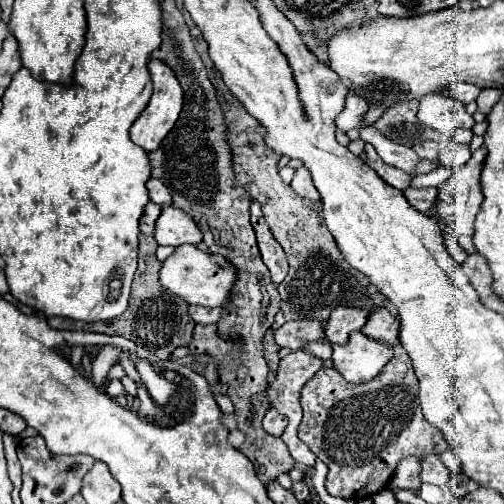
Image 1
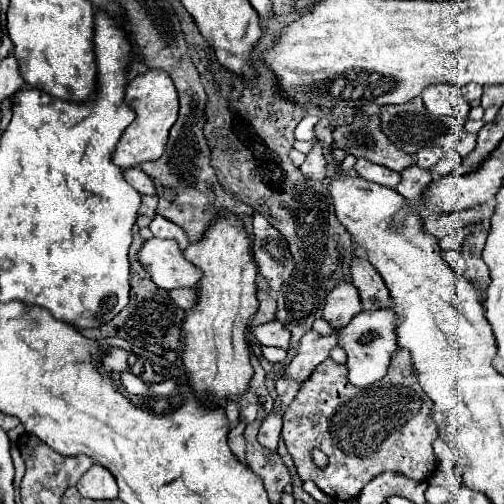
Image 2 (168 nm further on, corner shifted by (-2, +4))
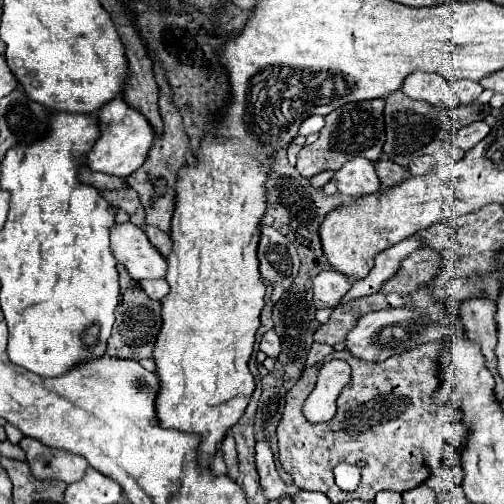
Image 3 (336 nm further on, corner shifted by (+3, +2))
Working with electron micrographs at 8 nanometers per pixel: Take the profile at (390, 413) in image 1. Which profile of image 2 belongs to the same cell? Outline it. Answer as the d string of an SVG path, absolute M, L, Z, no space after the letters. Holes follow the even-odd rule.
M405 349L393 353L387 375L369 387L353 387L347 379L347 367L333 359L319 363L293 403L285 409L281 437L293 457L299 479L311 479L325 495L337 501L355 499L381 473L397 471L409 479L427 481L437 467L431 447L437 439L431 399L419 387L411 355ZM313 449L321 449L327 455L329 463L325 469L315 467L309 459Z

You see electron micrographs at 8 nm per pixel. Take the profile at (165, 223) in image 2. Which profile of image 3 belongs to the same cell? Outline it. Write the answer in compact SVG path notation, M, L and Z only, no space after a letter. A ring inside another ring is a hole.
M146 225L144 231L146 231L150 243L152 243L152 245L154 245L154 247L164 255L164 257L168 257L170 251L172 251L172 237L170 237L168 233L156 229L156 227L150 227L150 225Z

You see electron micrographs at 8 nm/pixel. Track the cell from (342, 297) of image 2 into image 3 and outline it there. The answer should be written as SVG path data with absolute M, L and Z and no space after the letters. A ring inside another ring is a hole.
M324 271L314 279L314 305L318 309L334 309L342 303L342 297L350 291L348 277L336 271Z

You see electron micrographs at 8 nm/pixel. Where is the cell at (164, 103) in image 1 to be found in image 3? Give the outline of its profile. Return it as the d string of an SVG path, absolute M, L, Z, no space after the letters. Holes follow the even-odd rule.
M116 97L110 103L106 103L98 111L98 121L100 121L102 135L96 141L96 145L90 149L90 153L86 155L88 167L92 171L102 171L102 173L118 175L118 177L130 177L136 169L142 167L156 139L156 133L150 121L138 109L128 105L122 97Z

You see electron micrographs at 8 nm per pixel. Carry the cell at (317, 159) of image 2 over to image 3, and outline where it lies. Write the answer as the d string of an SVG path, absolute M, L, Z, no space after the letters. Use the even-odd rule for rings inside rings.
M384 99L380 101L362 101L356 105L342 105L330 115L326 115L326 125L320 131L320 137L312 145L304 145L298 153L296 169L304 177L314 177L326 169L338 171L346 161L354 157L364 157L378 161L382 157L384 145L384 119L382 119Z

